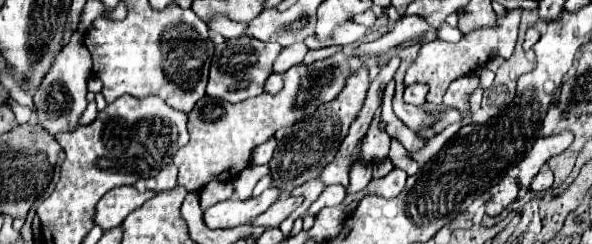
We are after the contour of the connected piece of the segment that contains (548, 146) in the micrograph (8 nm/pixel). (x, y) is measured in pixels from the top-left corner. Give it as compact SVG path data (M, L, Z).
M563 131L559 135L551 135L551 137L541 137L535 141L535 145L531 147L531 151L523 157L523 161L519 161L517 169L519 173L515 175L519 187L527 189L531 185L531 179L541 171L541 167L553 157L563 153L569 145L573 143L573 135L569 131Z

